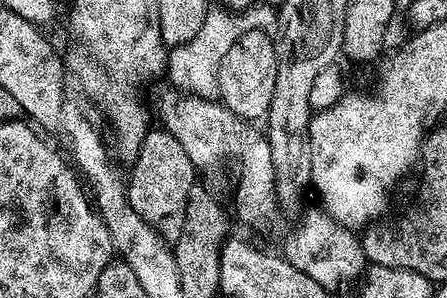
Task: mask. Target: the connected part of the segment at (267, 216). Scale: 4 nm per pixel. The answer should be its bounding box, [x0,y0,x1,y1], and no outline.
[160,89,278,227]

